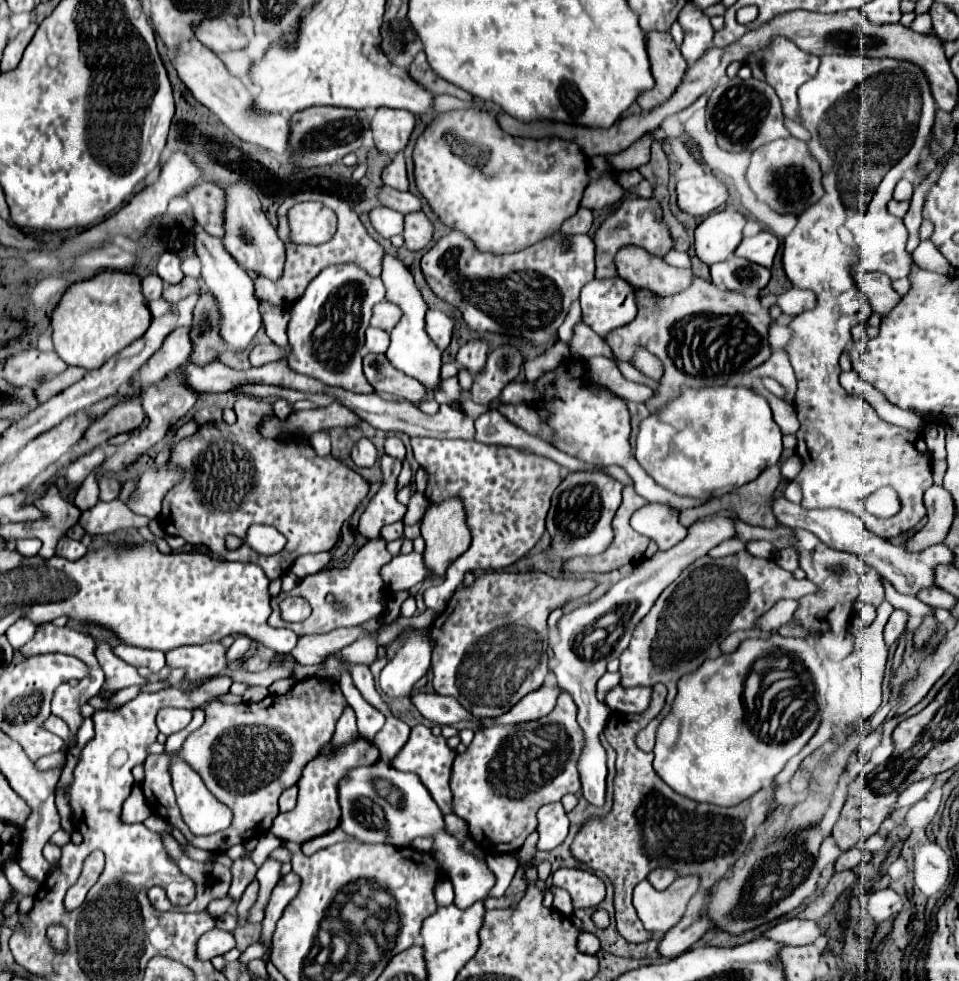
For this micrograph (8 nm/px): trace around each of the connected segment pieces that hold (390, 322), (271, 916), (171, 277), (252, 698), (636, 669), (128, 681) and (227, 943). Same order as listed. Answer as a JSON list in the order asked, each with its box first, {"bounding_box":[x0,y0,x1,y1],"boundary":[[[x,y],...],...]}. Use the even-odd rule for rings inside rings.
[{"bounding_box":[370,300,400,332],"boundary":[[[384,300],[372,308],[370,326],[376,326],[376,328],[390,332],[398,324],[398,320],[400,320],[400,308],[396,308],[396,304],[388,304]]]},{"bounding_box":[260,872,300,946],"boundary":[[[288,872],[272,890],[272,896],[270,896],[270,902],[268,902],[268,908],[266,908],[266,916],[264,916],[264,922],[262,922],[260,942],[264,946],[272,944],[272,934],[274,934],[274,928],[276,928],[276,922],[282,916],[282,910],[288,906],[288,902],[292,900],[292,896],[296,896],[298,890],[300,890],[300,878],[294,872]]]},{"bounding_box":[156,252,184,284],"boundary":[[[166,252],[160,256],[158,266],[156,266],[156,274],[166,282],[166,284],[178,284],[184,274],[180,270],[180,258],[172,252]]]},{"bounding_box":[242,686,268,702],"boundary":[[[250,686],[250,688],[242,694],[242,700],[244,700],[244,702],[258,702],[258,700],[262,700],[264,696],[268,696],[268,688]]]},{"bounding_box":[620,550,816,712],"boundary":[[[742,550],[738,554],[726,556],[726,558],[710,558],[702,556],[696,562],[692,562],[688,568],[682,570],[682,574],[658,596],[652,610],[638,622],[632,640],[628,648],[620,654],[620,674],[622,674],[622,686],[652,686],[656,682],[662,682],[668,688],[668,712],[672,706],[672,700],[676,696],[676,682],[680,676],[694,672],[706,658],[720,656],[718,644],[732,632],[754,628],[756,620],[770,610],[778,600],[792,598],[798,600],[804,594],[816,592],[816,586],[810,580],[796,580],[792,572],[786,572],[780,568],[772,558],[758,558],[752,556],[748,550]]]},{"bounding_box":[96,644,147,692],"boundary":[[[108,644],[96,646],[96,658],[98,658],[98,664],[104,670],[106,678],[101,692],[117,692],[129,686],[142,686],[147,682],[147,678],[140,676],[134,666],[122,662],[118,656],[114,656],[112,648]]]},{"bounding_box":[198,928,236,960],"boundary":[[[214,928],[212,932],[206,932],[206,934],[198,940],[198,956],[200,956],[202,960],[212,960],[214,956],[226,954],[226,952],[232,950],[234,946],[236,946],[236,940],[234,940],[232,932]]]}]

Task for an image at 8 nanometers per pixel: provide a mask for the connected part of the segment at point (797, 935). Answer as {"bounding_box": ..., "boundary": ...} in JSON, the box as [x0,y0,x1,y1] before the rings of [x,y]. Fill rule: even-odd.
{"bounding_box":[760,920,820,946],"boundary":[[[786,920],[780,922],[772,928],[768,928],[764,934],[760,934],[760,938],[768,938],[774,940],[778,944],[786,944],[786,946],[804,946],[804,944],[812,944],[816,938],[820,936],[820,928],[816,922],[812,920]]]}

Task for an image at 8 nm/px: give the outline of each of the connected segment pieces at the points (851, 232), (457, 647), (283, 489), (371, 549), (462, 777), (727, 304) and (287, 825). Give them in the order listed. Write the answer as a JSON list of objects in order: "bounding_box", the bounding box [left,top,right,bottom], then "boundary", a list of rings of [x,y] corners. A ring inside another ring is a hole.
[{"bounding_box":[782,54,936,538],"boundary":[[[830,54],[820,56],[818,74],[798,88],[798,116],[802,118],[802,126],[810,132],[806,146],[822,168],[822,186],[826,194],[798,216],[798,224],[782,244],[786,276],[800,288],[814,290],[818,296],[818,306],[814,310],[802,312],[790,322],[792,338],[784,346],[784,352],[788,354],[788,360],[798,378],[794,410],[800,420],[800,430],[796,432],[796,454],[802,460],[802,470],[796,476],[796,482],[802,484],[802,506],[838,508],[852,512],[876,536],[894,538],[914,528],[926,516],[922,496],[932,486],[930,452],[920,432],[914,432],[916,438],[906,440],[906,434],[912,432],[884,422],[864,398],[848,394],[838,384],[838,358],[852,342],[852,328],[860,322],[866,322],[872,314],[872,308],[852,280],[852,264],[864,262],[868,272],[886,272],[892,280],[906,278],[908,268],[912,266],[912,256],[906,252],[908,230],[900,218],[886,210],[886,204],[892,200],[894,186],[904,176],[904,172],[916,168],[922,160],[922,150],[928,142],[936,118],[936,102],[932,98],[930,82],[924,70],[912,62]],[[882,486],[892,486],[902,500],[902,510],[886,520],[868,514],[864,508],[866,498]]]},{"bounding_box":[432,572,596,718],"boundary":[[[486,572],[480,574],[472,586],[460,584],[452,594],[446,610],[434,620],[432,636],[436,648],[432,652],[432,670],[434,670],[434,690],[444,696],[458,696],[460,704],[480,718],[496,718],[508,712],[516,702],[526,694],[538,690],[544,684],[548,674],[548,614],[556,608],[562,608],[566,602],[582,598],[596,588],[592,578],[554,578],[546,572]]]},{"bounding_box":[160,396,368,580],"boundary":[[[238,396],[236,398],[236,414],[238,422],[228,426],[224,422],[206,422],[198,428],[196,434],[182,438],[172,450],[170,450],[170,464],[182,466],[184,478],[176,486],[172,486],[164,500],[162,500],[162,512],[160,512],[160,526],[170,536],[180,536],[188,544],[204,544],[208,546],[216,556],[224,560],[236,560],[236,562],[252,562],[258,564],[270,580],[282,578],[292,562],[302,554],[316,554],[332,550],[338,542],[342,524],[352,516],[356,506],[366,498],[368,494],[368,482],[344,466],[340,460],[336,460],[332,454],[328,456],[316,456],[310,442],[304,436],[294,436],[288,442],[264,438],[260,434],[260,424],[266,416],[274,416],[272,404],[254,400],[250,396]],[[252,524],[268,524],[274,526],[278,532],[286,536],[286,546],[282,552],[274,556],[262,556],[254,552],[246,542],[238,550],[226,548],[226,536],[234,534],[238,538],[246,536],[246,530]]]},{"bounding_box":[268,538,392,634],"boundary":[[[382,538],[376,540],[368,540],[352,558],[352,562],[348,564],[348,568],[332,568],[332,570],[320,570],[316,574],[310,574],[306,578],[302,578],[294,590],[290,592],[280,592],[276,598],[272,598],[272,614],[268,618],[268,624],[272,624],[272,628],[304,628],[304,632],[308,634],[318,634],[318,632],[330,632],[334,628],[340,626],[356,626],[362,624],[370,618],[376,618],[380,614],[384,614],[386,610],[386,590],[384,590],[384,582],[380,580],[380,568],[392,560],[390,552],[386,550],[386,544]],[[326,594],[334,594],[334,602],[326,600]],[[288,596],[302,596],[310,602],[312,606],[312,614],[298,624],[288,624],[280,618],[280,602]]]},{"bounding_box":[452,690,582,854],"boundary":[[[560,690],[556,708],[536,722],[480,728],[466,752],[454,760],[452,812],[468,824],[470,838],[486,854],[518,852],[526,836],[538,826],[538,808],[580,790],[576,770],[580,748],[582,732],[576,722],[576,704],[566,690]]]},{"bounding_box":[606,276,772,414],"boundary":[[[694,276],[686,290],[672,296],[652,296],[650,290],[640,290],[636,306],[638,316],[630,324],[608,332],[606,342],[614,354],[626,362],[630,362],[636,346],[648,348],[662,360],[664,376],[660,388],[656,396],[646,402],[650,414],[660,412],[670,400],[680,396],[682,386],[722,386],[732,376],[750,372],[770,358],[768,326],[772,318],[758,296],[720,290],[712,282]]]},{"bounding_box":[270,738,380,844],"boundary":[[[358,738],[346,746],[334,748],[328,756],[316,756],[312,762],[306,764],[302,778],[298,782],[298,804],[294,810],[278,814],[270,832],[276,834],[280,840],[296,840],[300,844],[322,836],[330,830],[334,830],[338,826],[340,820],[340,806],[338,806],[338,792],[336,792],[336,784],[342,776],[346,776],[346,772],[354,766],[368,766],[374,764],[380,758],[378,748],[366,740],[366,738]]]}]

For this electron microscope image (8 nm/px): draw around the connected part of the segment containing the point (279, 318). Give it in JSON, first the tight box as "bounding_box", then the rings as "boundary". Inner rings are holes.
{"bounding_box":[260,304,290,346],"boundary":[[[260,304],[260,312],[264,316],[264,328],[266,328],[266,334],[272,338],[272,342],[276,346],[286,346],[288,340],[286,340],[286,324],[290,320],[290,314],[284,312],[282,308],[270,308],[266,304]]]}

